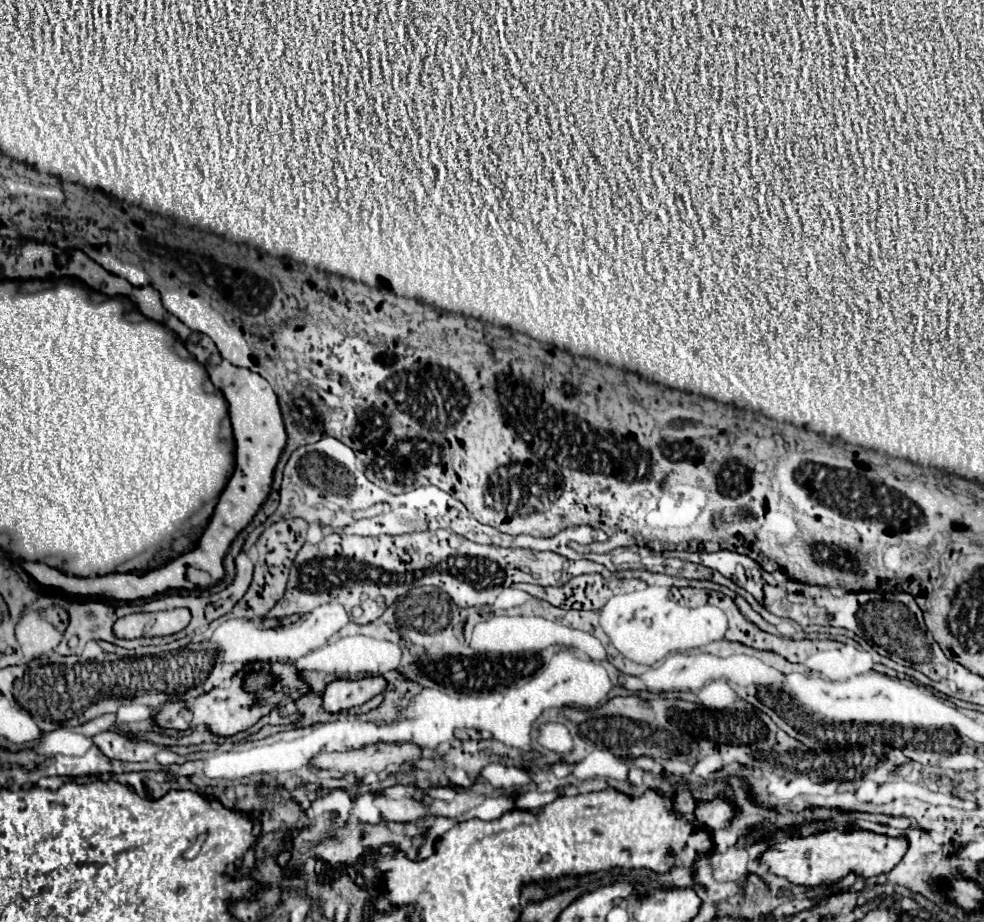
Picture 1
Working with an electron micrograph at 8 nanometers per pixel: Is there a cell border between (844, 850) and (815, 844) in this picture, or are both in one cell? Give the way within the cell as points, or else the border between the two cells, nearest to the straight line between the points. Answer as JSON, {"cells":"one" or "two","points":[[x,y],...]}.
{"cells":"one","points":[[830,844]]}

